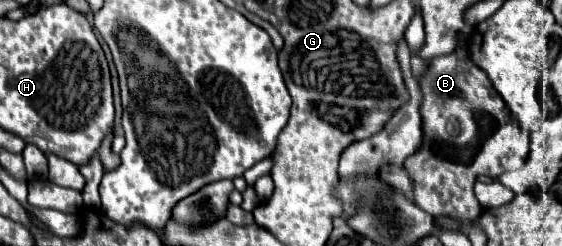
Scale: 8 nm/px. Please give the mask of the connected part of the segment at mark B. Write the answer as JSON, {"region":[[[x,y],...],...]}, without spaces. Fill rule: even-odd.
{"region":[[[457,48],[449,56],[431,60],[419,86],[423,92],[421,114],[427,126],[423,130],[427,142],[423,142],[417,154],[405,160],[405,170],[413,180],[415,202],[435,218],[477,218],[479,202],[475,202],[473,194],[475,176],[485,174],[497,178],[507,172],[511,168],[515,142],[519,138],[529,138],[529,134],[515,124],[507,104],[489,84],[485,72],[469,60],[467,48]]]}

